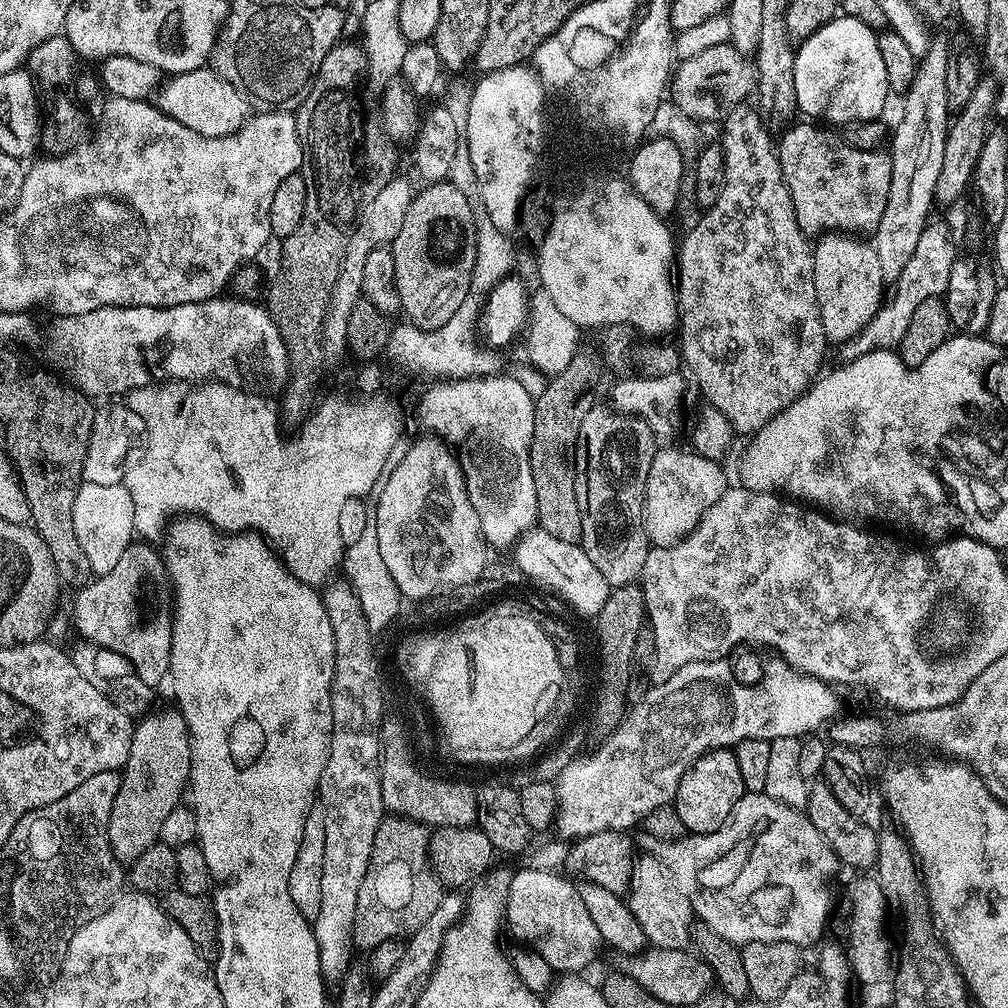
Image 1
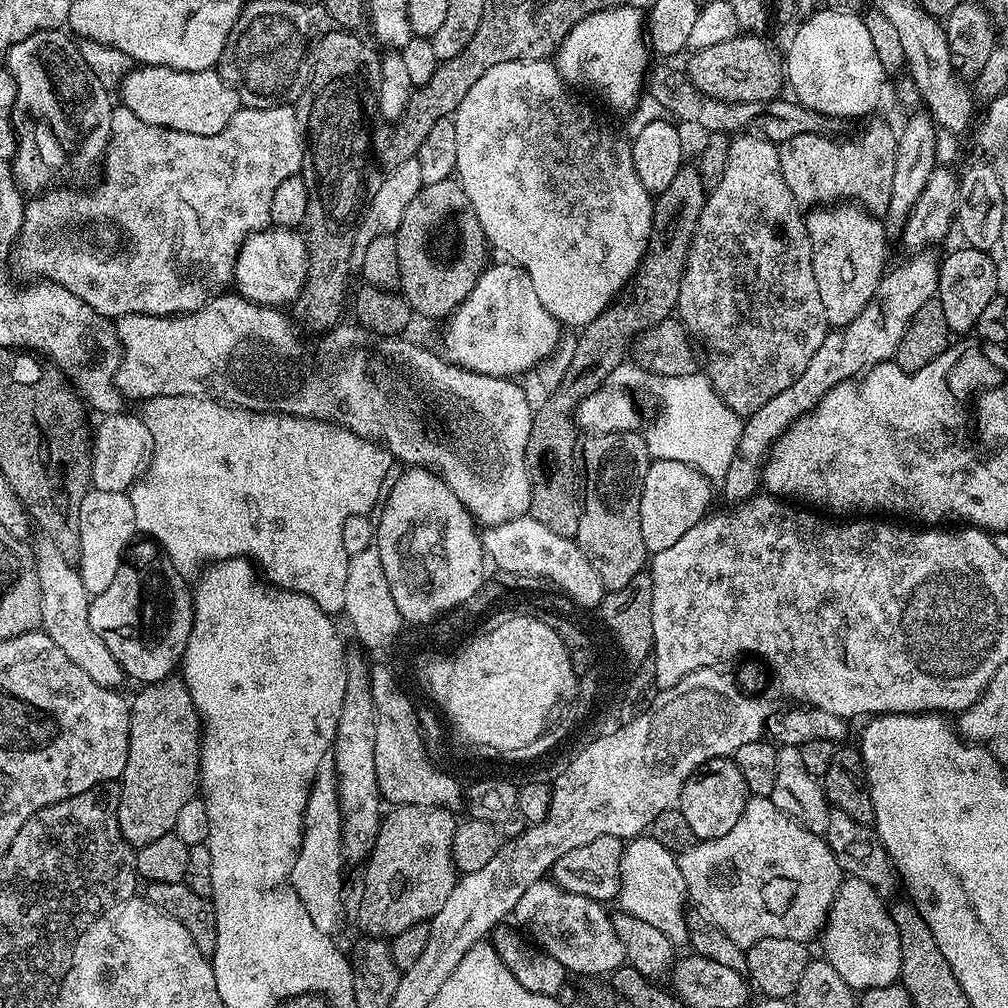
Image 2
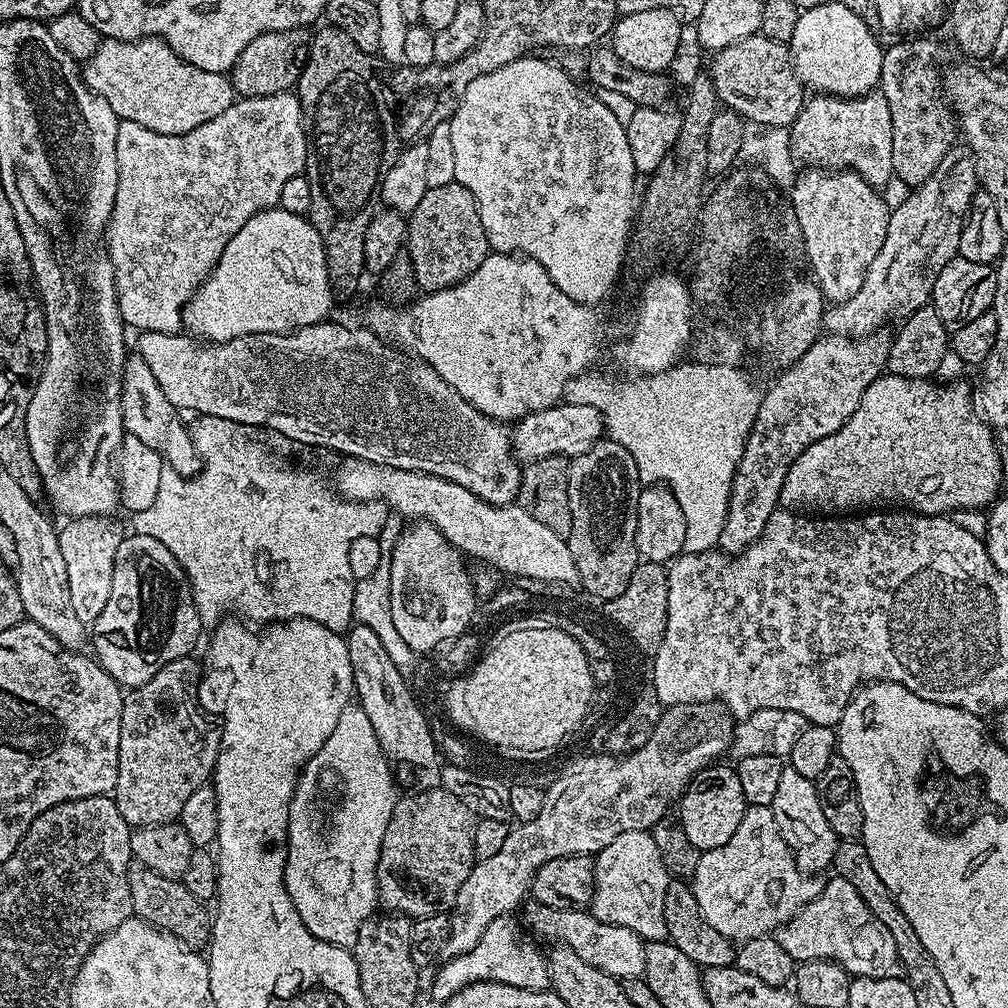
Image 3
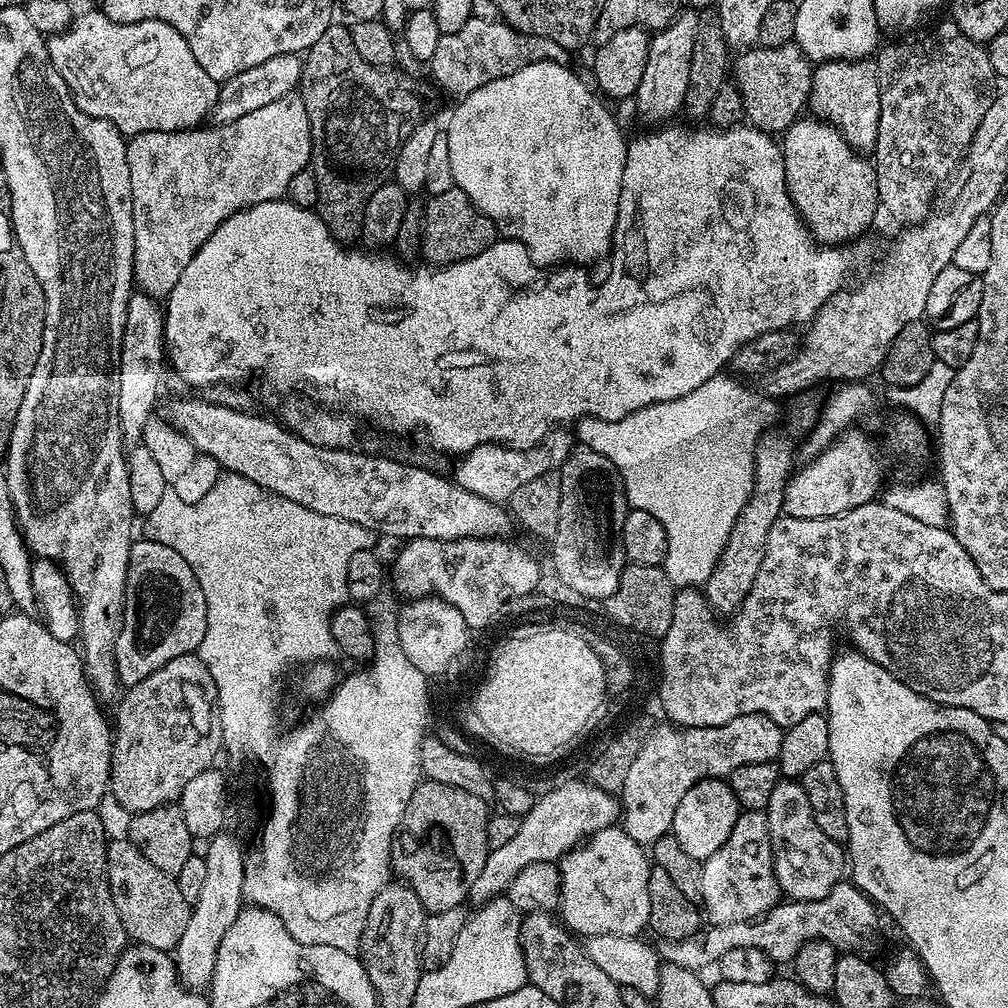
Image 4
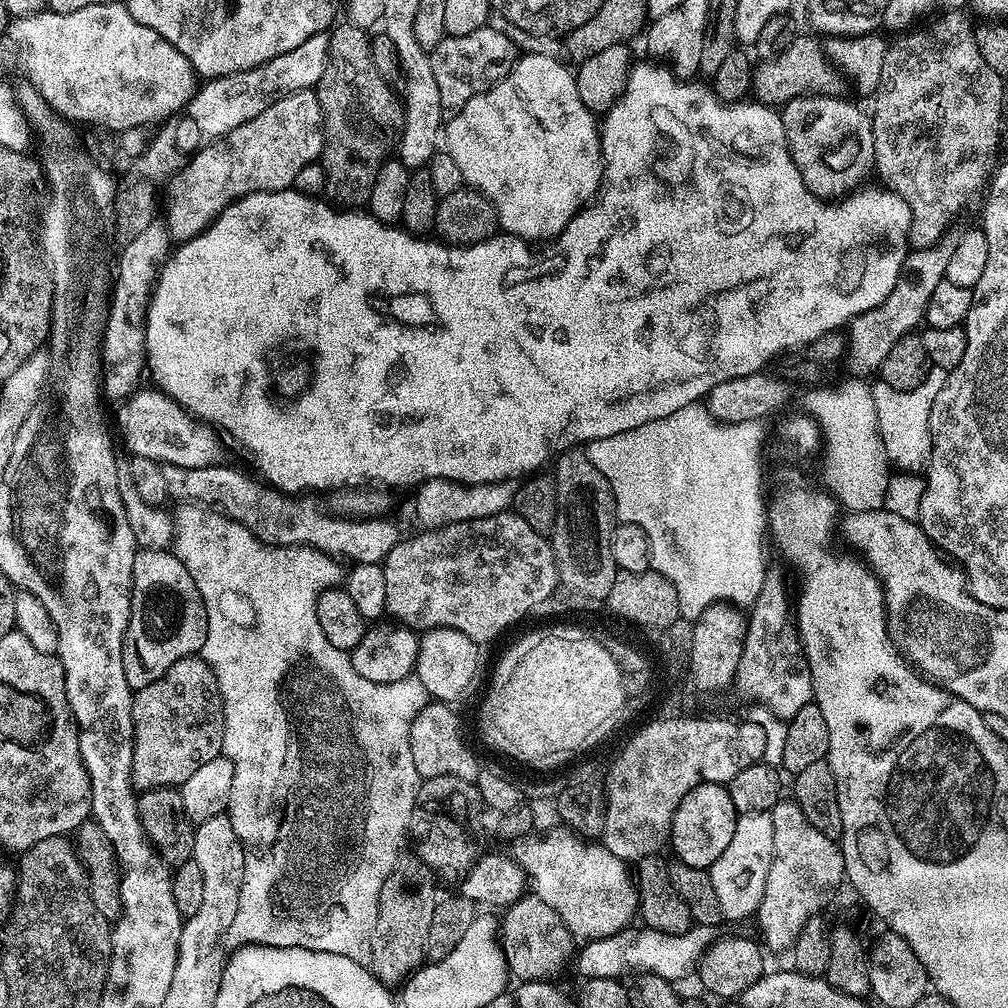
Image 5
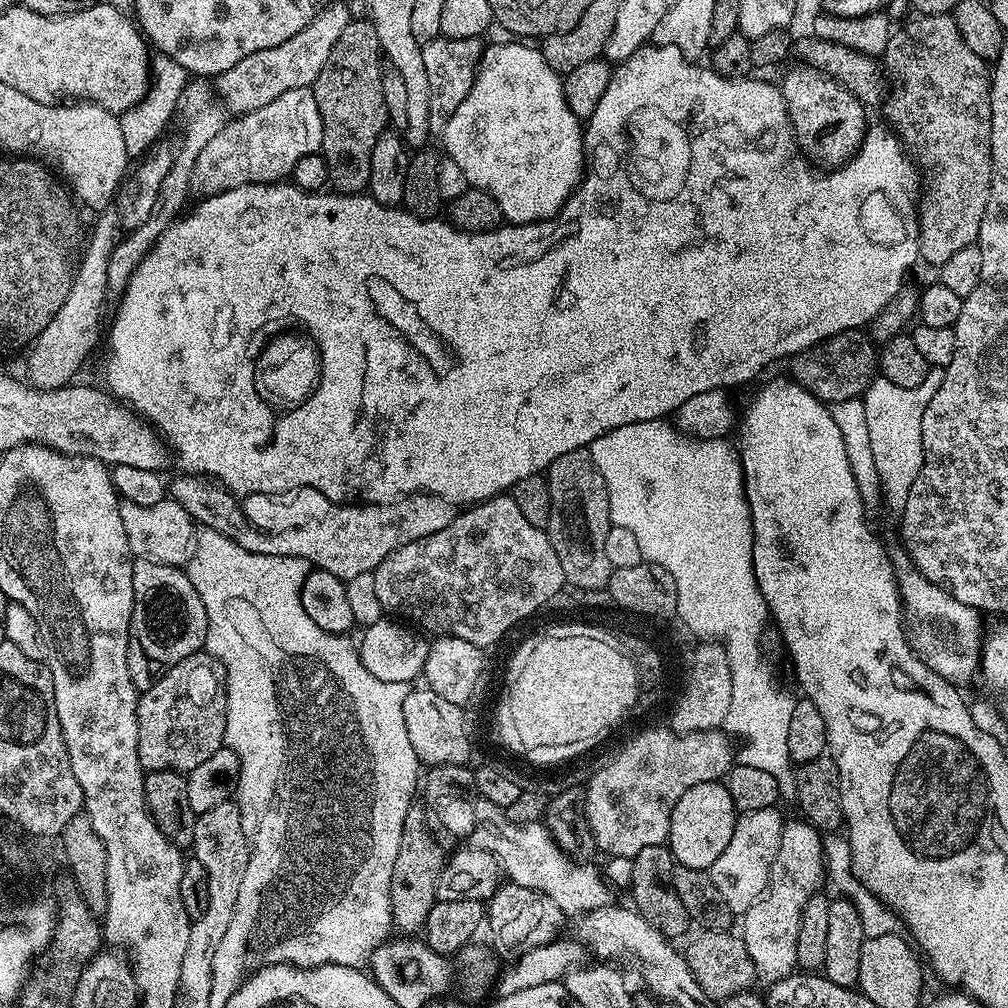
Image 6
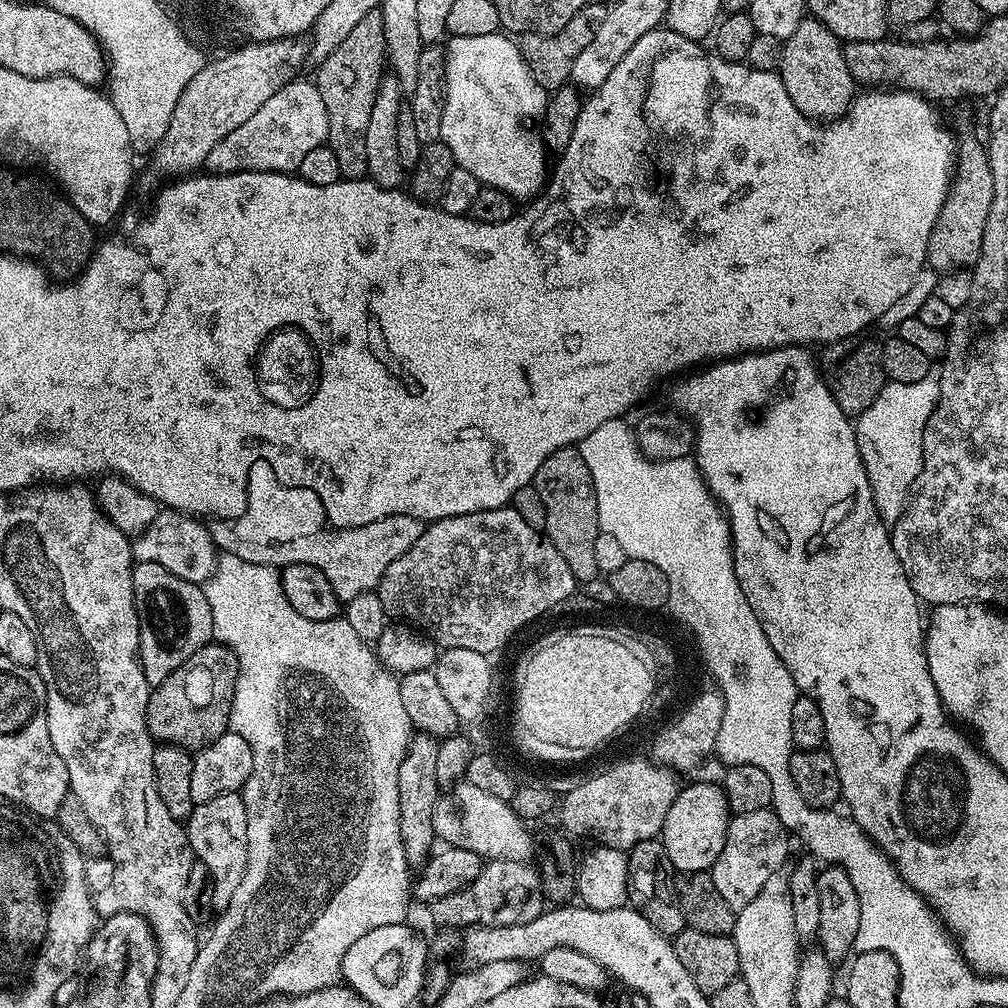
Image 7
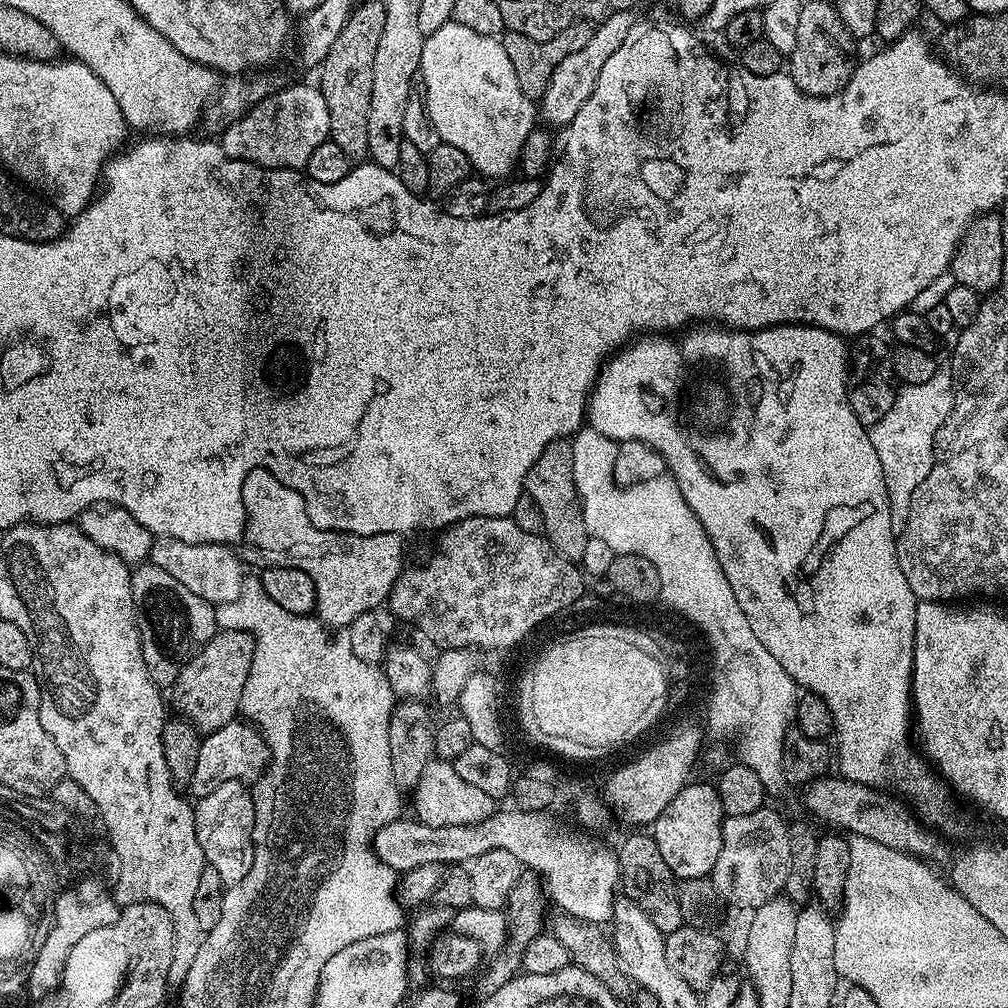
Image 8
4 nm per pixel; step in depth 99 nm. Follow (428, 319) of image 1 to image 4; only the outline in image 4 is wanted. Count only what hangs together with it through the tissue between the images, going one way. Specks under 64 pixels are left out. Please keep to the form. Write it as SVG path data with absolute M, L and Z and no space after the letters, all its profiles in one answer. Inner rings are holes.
M454 186L446 190L446 194L433 196L424 204L424 232L420 243L420 256L428 259L425 261L429 265L443 266L469 260L471 256L482 254L482 250L495 244L497 239L494 222L478 211L460 188Z

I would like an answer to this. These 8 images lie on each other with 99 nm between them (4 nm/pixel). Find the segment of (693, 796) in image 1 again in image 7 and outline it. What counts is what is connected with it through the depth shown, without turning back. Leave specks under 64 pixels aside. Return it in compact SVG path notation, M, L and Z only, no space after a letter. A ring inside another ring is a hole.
M685 783L674 798L670 810L666 810L664 825L658 837L668 855L669 865L676 872L708 872L714 862L718 862L722 846L726 846L729 819L726 794L719 783Z

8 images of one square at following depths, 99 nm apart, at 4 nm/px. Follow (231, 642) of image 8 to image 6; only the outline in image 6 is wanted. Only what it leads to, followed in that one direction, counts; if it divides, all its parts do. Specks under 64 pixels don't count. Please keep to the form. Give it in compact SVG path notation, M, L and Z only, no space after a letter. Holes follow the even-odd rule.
M207 651L196 652L139 693L136 713L138 758L142 766L148 772L192 772L210 754L225 747L228 690L224 668Z

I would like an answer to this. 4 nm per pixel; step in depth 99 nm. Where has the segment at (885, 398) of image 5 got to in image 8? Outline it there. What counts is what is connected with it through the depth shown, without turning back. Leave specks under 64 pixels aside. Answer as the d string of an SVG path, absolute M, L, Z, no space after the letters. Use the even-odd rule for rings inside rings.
M937 367L930 382L903 385L896 393L894 406L886 412L884 418L871 425L869 432L874 450L882 465L886 483L887 497L890 500L890 518L896 536L904 533L904 527L910 514L910 498L914 490L930 474L932 469L932 447L936 441L942 422L952 409L954 395L954 373L951 367Z

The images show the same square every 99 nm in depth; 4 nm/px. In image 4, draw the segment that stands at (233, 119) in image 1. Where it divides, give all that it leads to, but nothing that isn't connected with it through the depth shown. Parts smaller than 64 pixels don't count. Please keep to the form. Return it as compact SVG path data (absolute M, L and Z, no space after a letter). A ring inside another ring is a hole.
M103 10L84 12L73 19L65 32L49 35L47 42L50 62L62 74L62 82L66 82L78 110L110 122L125 137L143 132L183 132L203 125L212 115L220 84L198 66L198 58L194 58L186 38L165 20L123 24L110 22Z

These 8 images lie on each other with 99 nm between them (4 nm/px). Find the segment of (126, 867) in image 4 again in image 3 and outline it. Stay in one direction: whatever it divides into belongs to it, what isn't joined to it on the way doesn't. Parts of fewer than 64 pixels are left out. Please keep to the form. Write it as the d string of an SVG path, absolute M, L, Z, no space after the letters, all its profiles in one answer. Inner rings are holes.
M129 867L128 881L132 911L139 919L148 921L164 932L174 934L190 948L207 949L212 938L214 916L205 901L194 898L194 894L190 894L190 890L186 890L181 881L162 878L162 874L154 874L154 870L149 868Z

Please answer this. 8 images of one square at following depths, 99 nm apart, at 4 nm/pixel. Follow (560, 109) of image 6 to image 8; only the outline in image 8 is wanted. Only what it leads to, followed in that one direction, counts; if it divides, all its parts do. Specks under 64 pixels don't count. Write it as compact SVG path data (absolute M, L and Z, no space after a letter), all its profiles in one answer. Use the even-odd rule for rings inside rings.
M450 22L442 26L442 30L434 30L434 34L425 39L419 75L422 84L424 80L422 88L426 93L428 116L434 130L438 130L441 141L458 146L458 150L468 156L469 165L481 172L477 172L481 177L511 177L526 138L537 127L538 108L533 97L524 95L522 86L518 86L518 74L514 74L514 66L510 64L503 43L495 36L477 34L466 26Z

